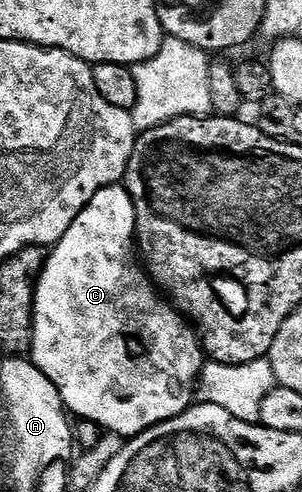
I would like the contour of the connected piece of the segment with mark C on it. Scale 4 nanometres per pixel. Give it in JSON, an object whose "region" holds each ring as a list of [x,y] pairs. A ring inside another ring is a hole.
{"region":[[[122,184],[110,185],[97,191],[97,195],[93,195],[93,199],[83,208],[81,215],[77,215],[77,219],[73,219],[69,231],[65,231],[62,239],[50,250],[47,263],[44,265],[35,286],[35,322],[33,323],[33,339],[31,340],[29,357],[34,361],[36,367],[51,380],[53,387],[57,387],[64,406],[74,416],[76,413],[76,418],[91,421],[108,434],[130,439],[191,408],[193,394],[196,392],[197,382],[200,380],[200,373],[205,364],[203,347],[196,330],[164,300],[160,290],[156,288],[150,276],[144,272],[137,260],[135,208],[133,207],[133,199],[127,194],[126,188]]]}

